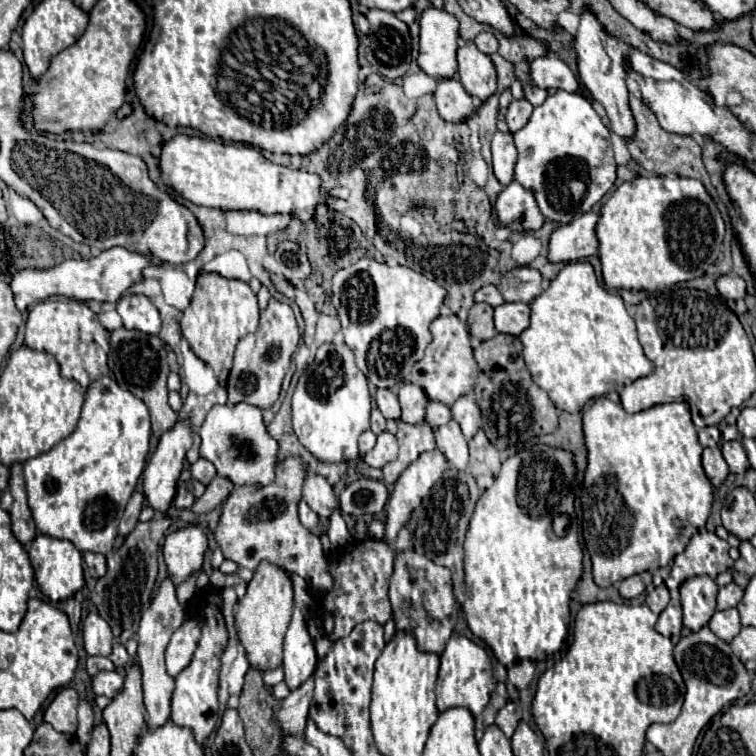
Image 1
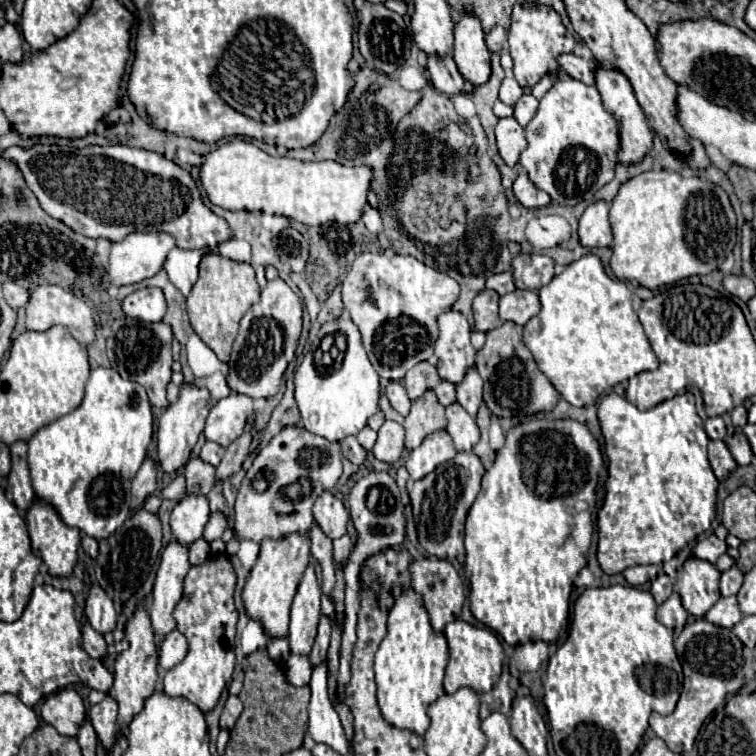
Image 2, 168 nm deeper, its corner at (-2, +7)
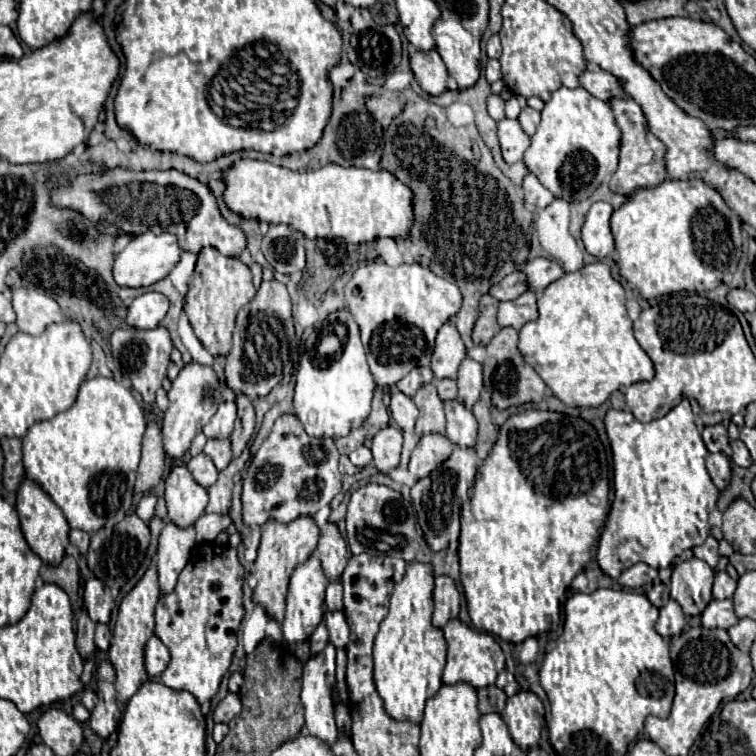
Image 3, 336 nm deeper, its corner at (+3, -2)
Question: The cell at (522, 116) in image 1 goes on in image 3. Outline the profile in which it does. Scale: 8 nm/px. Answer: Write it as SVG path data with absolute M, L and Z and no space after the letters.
M524 107L522 113L520 113L520 117L518 117L518 121L520 121L524 133L534 135L534 131L536 131L536 127L538 127L538 121L540 121L540 113L534 111L532 107Z

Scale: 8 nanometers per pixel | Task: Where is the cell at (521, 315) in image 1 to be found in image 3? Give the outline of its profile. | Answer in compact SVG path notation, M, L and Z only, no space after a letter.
M532 291L522 293L518 299L500 303L500 307L498 307L498 323L500 323L500 327L522 329L528 321L534 321L536 317L538 317L536 295Z

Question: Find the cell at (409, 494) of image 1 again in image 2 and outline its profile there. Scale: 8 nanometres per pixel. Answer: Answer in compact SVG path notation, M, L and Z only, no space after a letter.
M439 430L429 434L419 448L411 450L405 466L409 470L411 480L421 480L429 472L433 472L439 464L451 460L453 456L455 456L453 438L447 434L447 430Z

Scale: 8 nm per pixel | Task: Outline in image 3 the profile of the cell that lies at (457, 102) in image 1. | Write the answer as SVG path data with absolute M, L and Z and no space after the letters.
M432 49L428 53L416 51L410 57L410 67L416 75L416 81L430 97L438 97L440 93L444 93L448 89L446 85L448 85L450 75L436 49Z

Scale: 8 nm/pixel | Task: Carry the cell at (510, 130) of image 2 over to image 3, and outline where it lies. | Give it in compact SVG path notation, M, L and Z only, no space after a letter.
M502 119L498 123L498 141L506 163L522 161L522 155L530 145L530 137L522 131L520 123L514 119Z

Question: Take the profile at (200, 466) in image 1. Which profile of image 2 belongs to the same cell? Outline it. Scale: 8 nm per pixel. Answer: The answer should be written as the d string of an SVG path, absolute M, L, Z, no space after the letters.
M205 442L203 450L201 450L201 458L203 458L205 462L213 464L213 466L217 466L217 464L221 462L223 454L225 454L225 448L219 446L219 444L215 444L215 442Z

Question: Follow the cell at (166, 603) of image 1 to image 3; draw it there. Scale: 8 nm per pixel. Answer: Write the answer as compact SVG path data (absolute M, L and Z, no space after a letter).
M172 521L166 523L160 545L158 545L158 581L160 581L160 595L170 593L176 587L178 575L184 565L190 561L194 547L194 529L180 529Z

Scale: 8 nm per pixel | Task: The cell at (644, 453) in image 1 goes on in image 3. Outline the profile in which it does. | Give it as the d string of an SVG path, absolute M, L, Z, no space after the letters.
M682 399L682 403L670 409L662 419L654 419L650 423L640 423L630 411L610 409L604 417L604 425L612 449L614 501L598 541L596 561L600 569L612 579L618 579L624 569L630 569L636 563L646 563L654 569L670 567L682 551L706 541L710 535L708 515L720 495L706 471L708 449L696 429L692 407L688 399Z

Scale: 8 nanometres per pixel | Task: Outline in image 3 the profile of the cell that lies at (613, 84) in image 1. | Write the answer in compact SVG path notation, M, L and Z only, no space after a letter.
M616 97L616 101L608 101L608 103L610 103L610 109L614 113L614 119L616 119L616 125L620 129L620 135L622 135L620 163L618 163L616 173L610 179L610 189L614 193L630 195L634 189L658 185L660 181L664 181L664 175L666 175L666 167L664 167L666 149L664 149L662 141L658 141L650 133L650 129L646 125L646 119L642 115L642 109L634 99L618 99Z

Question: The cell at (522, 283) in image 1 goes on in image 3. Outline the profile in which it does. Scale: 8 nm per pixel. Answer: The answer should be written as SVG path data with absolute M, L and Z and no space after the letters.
M544 257L528 261L522 267L522 273L526 273L526 277L528 277L528 291L534 291L534 293L542 293L552 281L556 281L564 275L562 267L556 261L550 261Z

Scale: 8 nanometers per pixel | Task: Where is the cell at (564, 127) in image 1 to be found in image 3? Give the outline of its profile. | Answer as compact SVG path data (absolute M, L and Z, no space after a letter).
M560 87L554 91L530 139L532 143L524 153L524 165L554 197L564 197L564 201L570 203L588 199L618 167L620 131L614 123L610 105L592 97L582 87Z

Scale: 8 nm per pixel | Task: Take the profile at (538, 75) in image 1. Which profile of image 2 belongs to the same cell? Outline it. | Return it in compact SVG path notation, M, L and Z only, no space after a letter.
M565 54L565 56L559 56L559 64L571 78L581 80L589 86L595 86L595 68L599 66L597 60L593 60L593 58L585 60L575 54Z

